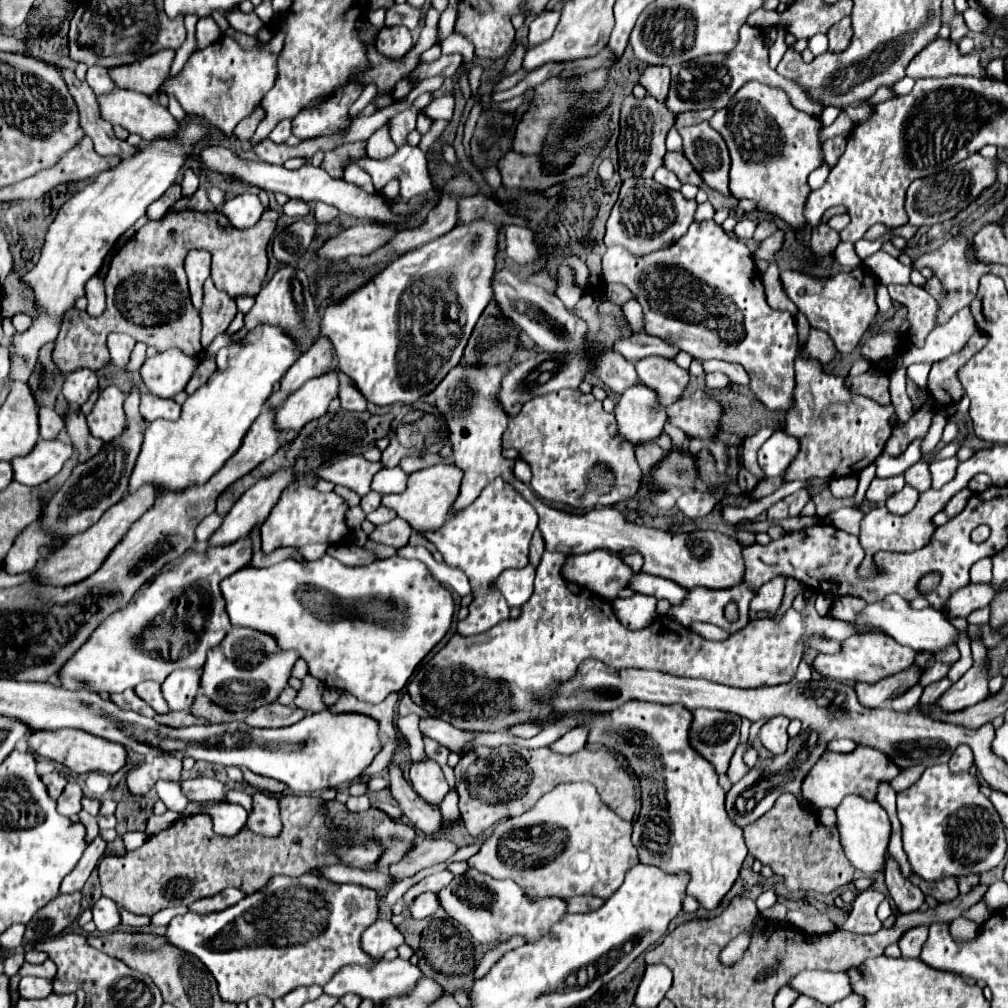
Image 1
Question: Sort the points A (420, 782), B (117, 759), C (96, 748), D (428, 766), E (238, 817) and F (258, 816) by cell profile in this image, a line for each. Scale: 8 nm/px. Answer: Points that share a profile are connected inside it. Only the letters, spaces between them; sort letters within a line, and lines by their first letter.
A D
B C
E
F

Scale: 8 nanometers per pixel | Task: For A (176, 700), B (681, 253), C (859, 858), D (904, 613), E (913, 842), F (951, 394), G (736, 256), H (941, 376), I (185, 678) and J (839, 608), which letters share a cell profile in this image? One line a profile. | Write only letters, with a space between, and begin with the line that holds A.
A I
B G
C
D
E
F H
J

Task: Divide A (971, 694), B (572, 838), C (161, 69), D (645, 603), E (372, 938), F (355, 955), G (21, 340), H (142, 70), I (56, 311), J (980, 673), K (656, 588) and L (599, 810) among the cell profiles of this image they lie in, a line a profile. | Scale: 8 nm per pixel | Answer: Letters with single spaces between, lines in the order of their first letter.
A J
B L
C H
D
E
F
G I
K

